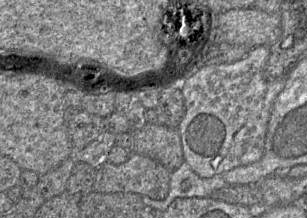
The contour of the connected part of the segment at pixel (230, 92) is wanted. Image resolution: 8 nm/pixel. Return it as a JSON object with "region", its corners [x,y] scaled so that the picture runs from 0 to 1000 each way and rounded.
{"region":[[[837,211],[782,275],[756,289],[658,303],[586,385],[603,523],[577,592],[590,628],[599,739],[658,817],[720,803],[759,771],[844,739],[860,702],[863,628],[896,454],[925,408],[932,353],[866,367],[860,307],[876,271],[873,211]]]}

